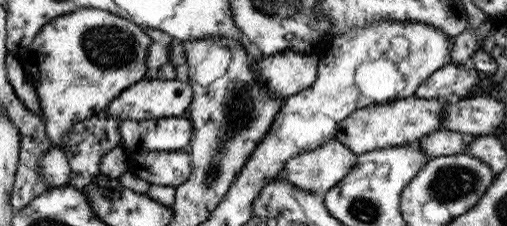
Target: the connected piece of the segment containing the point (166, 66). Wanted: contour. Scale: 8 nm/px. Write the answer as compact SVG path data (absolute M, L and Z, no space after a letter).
M144 28L143 30L152 39L149 47L147 47L147 57L145 57L146 79L175 79L175 68L169 60L169 45L176 39L157 29Z

